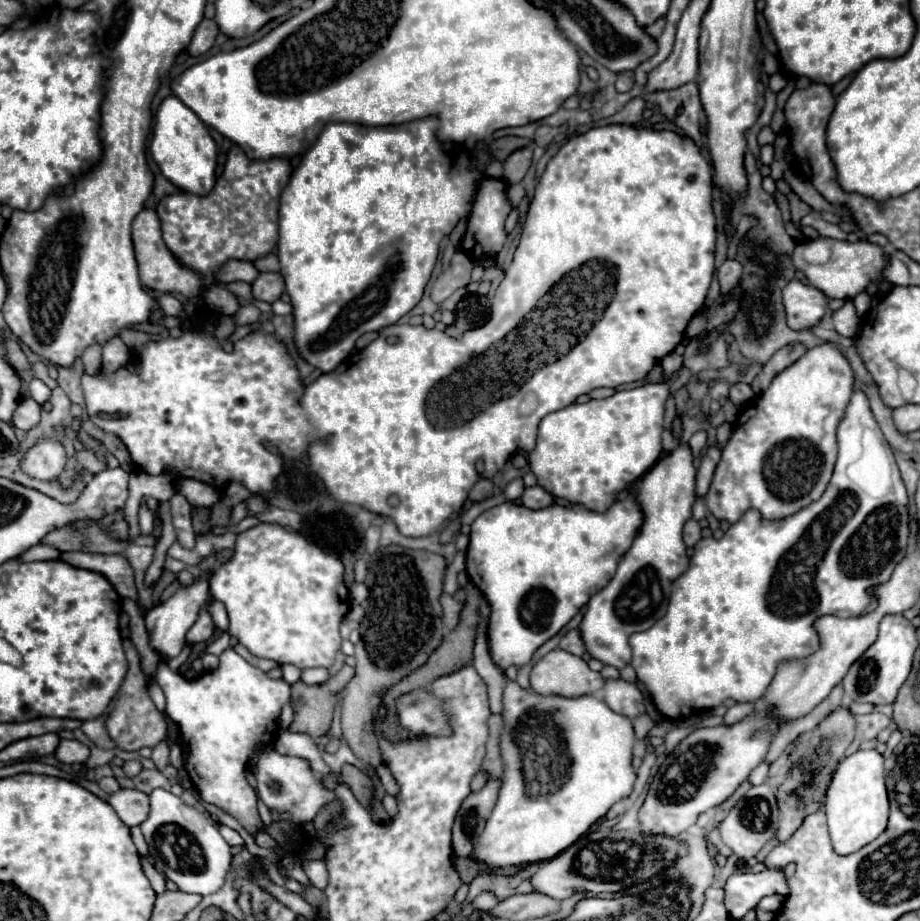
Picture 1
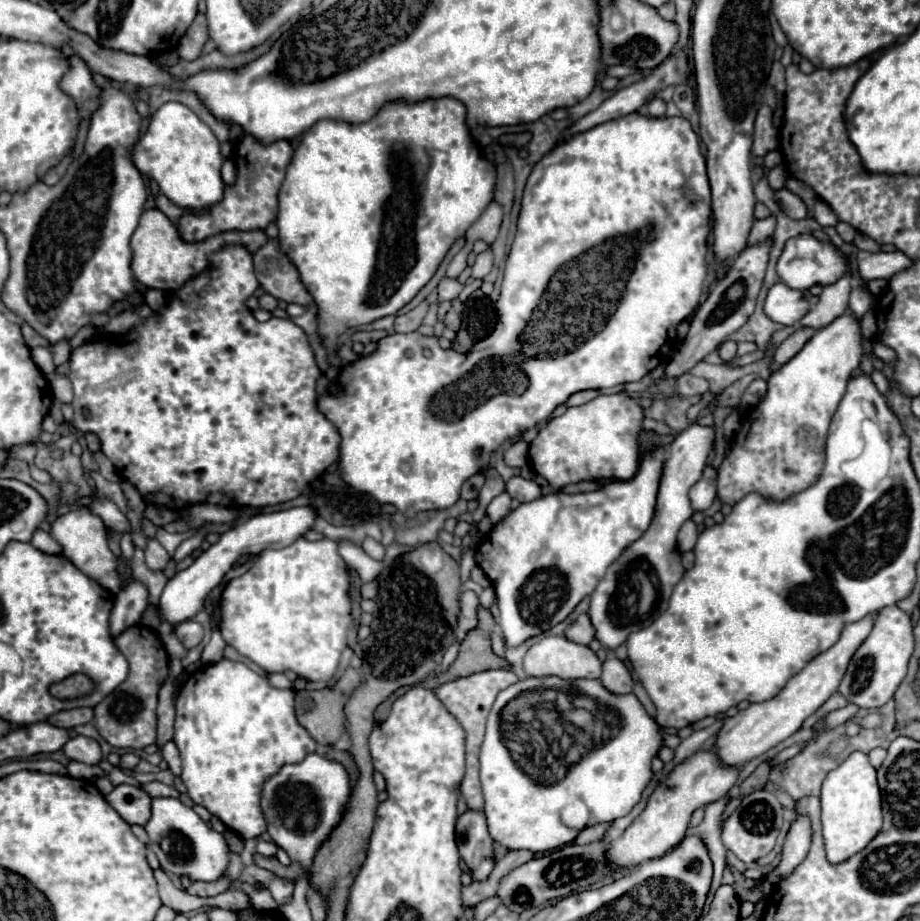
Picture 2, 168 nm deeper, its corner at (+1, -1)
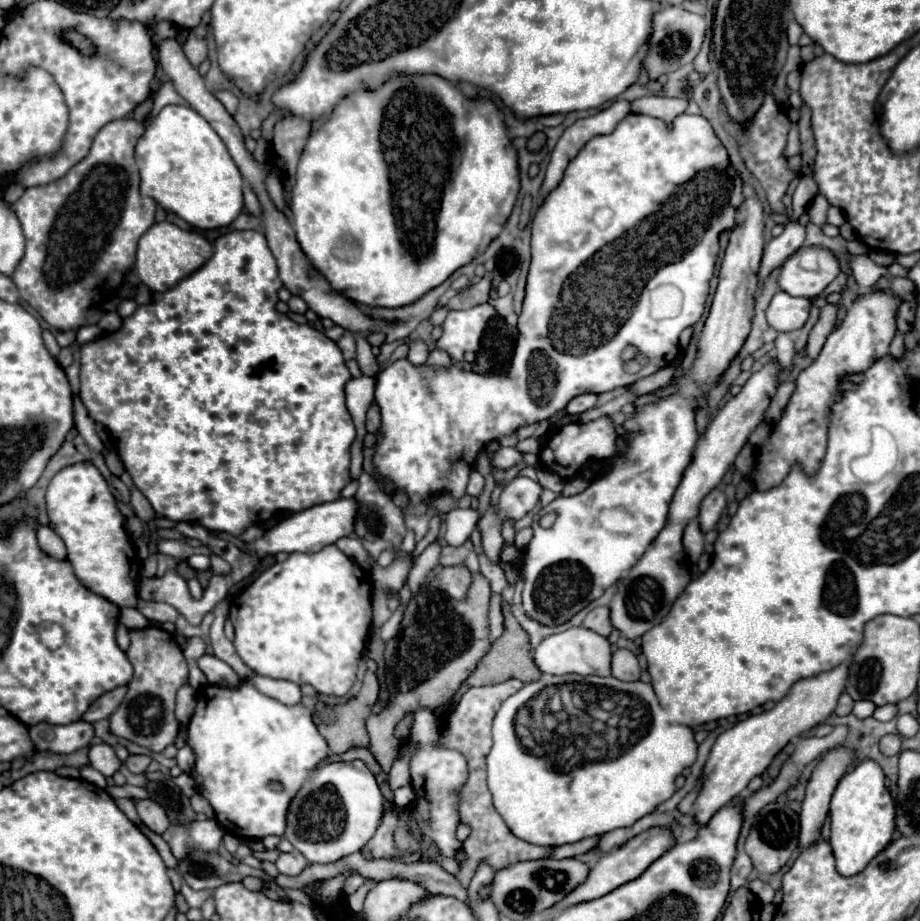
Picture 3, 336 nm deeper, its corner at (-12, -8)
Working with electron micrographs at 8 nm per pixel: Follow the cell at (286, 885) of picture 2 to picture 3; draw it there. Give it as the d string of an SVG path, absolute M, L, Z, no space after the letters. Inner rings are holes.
M291 852L291 854L281 854L275 862L279 874L285 874L285 876L299 876L303 872L303 868L307 866L309 862L303 858L303 854L299 852Z

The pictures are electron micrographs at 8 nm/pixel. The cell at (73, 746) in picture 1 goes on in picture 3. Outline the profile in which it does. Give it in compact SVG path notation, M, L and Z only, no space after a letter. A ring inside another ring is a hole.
M93 744L89 746L89 764L103 776L113 776L119 770L121 760L115 756L115 750L111 746Z

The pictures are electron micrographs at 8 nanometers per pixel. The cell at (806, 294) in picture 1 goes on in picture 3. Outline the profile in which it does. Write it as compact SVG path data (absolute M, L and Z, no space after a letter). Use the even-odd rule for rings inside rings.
M777 292L767 308L767 322L777 332L791 332L799 330L809 318L811 300L809 298L795 298L787 292Z

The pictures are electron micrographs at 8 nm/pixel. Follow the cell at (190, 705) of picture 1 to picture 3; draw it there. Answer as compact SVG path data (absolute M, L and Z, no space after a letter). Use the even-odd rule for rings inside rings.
M249 678L237 688L209 684L199 690L197 708L187 726L187 746L197 758L195 770L191 774L197 782L197 792L209 800L219 824L233 836L257 840L271 834L283 836L285 814L291 798L297 794L309 774L329 756L327 742L317 732L311 712L303 704L281 704L279 700L261 694ZM271 782L279 782L281 790L273 790Z

